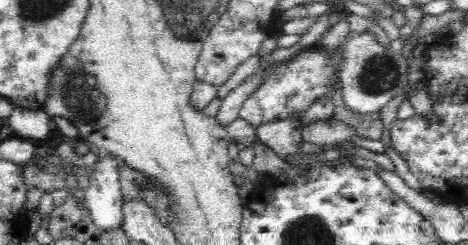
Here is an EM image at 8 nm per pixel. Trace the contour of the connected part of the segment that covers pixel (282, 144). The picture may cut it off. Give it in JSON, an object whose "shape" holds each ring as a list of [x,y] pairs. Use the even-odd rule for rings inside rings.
{"shape":[[[298,120],[260,122],[254,128],[259,142],[266,144],[281,157],[297,152],[295,144],[301,141],[302,123]]]}

